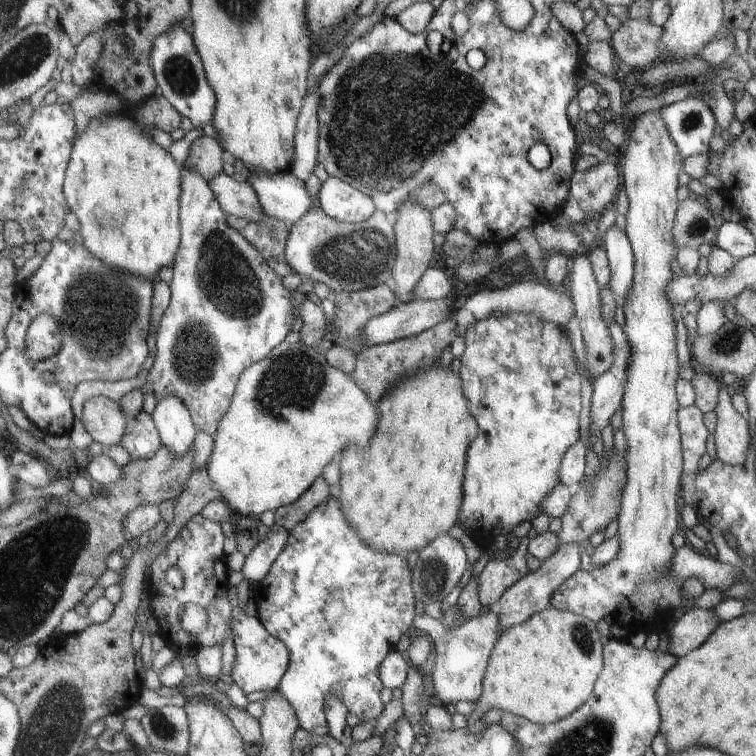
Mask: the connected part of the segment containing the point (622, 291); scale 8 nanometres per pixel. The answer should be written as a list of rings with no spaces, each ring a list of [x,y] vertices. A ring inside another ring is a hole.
[[[613,225],[605,234],[603,244],[607,250],[611,279],[609,286],[617,306],[624,306],[634,276],[635,256],[628,235]]]

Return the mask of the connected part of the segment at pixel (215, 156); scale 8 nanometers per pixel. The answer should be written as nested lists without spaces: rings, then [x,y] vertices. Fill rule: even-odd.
[[[202,135],[191,144],[183,164],[210,182],[223,172],[222,152],[216,139]]]

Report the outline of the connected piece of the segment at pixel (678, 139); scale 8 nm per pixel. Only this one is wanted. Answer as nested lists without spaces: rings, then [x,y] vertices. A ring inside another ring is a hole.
[[[688,97],[675,103],[668,102],[660,109],[659,114],[667,124],[669,135],[673,138],[674,144],[678,147],[684,160],[697,154],[709,152],[708,142],[714,134],[716,115],[701,97]]]

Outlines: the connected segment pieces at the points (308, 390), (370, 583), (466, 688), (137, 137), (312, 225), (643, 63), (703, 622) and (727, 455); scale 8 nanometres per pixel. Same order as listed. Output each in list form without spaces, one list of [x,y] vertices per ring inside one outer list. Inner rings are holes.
[[[302,341],[295,343],[279,342],[270,354],[267,354],[261,361],[250,365],[241,374],[236,394],[234,394],[229,409],[225,412],[225,416],[221,418],[221,422],[213,436],[213,449],[210,458],[207,460],[208,474],[218,486],[217,489],[221,494],[221,498],[236,512],[253,518],[258,518],[266,510],[274,512],[276,509],[289,505],[291,502],[296,501],[298,497],[301,497],[309,489],[309,486],[321,476],[324,466],[331,460],[337,459],[345,446],[358,445],[359,447],[365,447],[370,442],[370,438],[372,438],[372,434],[376,430],[376,424],[378,424],[378,410],[376,408],[378,408],[378,402],[372,404],[369,395],[357,385],[357,382],[354,382],[353,378],[350,378],[349,374],[338,370],[326,360],[324,352],[320,351],[318,353],[314,347],[309,347]]]
[[[333,493],[324,499],[324,502],[316,505],[308,516],[289,530],[289,537],[286,541],[284,550],[274,560],[268,574],[258,583],[258,590],[255,591],[255,604],[257,605],[257,617],[262,621],[262,624],[267,628],[267,631],[276,638],[282,640],[290,649],[290,664],[288,670],[278,683],[278,690],[282,696],[295,708],[295,713],[298,717],[298,722],[301,723],[300,728],[313,732],[317,735],[328,735],[329,725],[325,719],[325,698],[328,695],[337,696],[347,707],[348,712],[355,714],[363,720],[374,720],[379,718],[382,711],[385,709],[382,700],[380,700],[380,690],[382,690],[382,679],[380,677],[381,665],[386,657],[389,656],[390,650],[396,648],[400,636],[408,631],[412,618],[414,618],[414,592],[412,592],[413,578],[410,578],[410,566],[406,562],[406,558],[400,553],[387,553],[379,551],[372,545],[367,545],[358,534],[358,530],[354,528],[343,513],[341,502],[337,497],[337,493]]]
[[[484,609],[477,617],[466,619],[455,627],[445,627],[441,619],[423,614],[412,625],[416,632],[428,634],[433,641],[434,655],[430,662],[433,671],[433,702],[446,708],[452,708],[459,700],[477,701],[483,693],[483,678],[487,664],[501,635],[499,616],[494,609]]]
[[[124,116],[92,119],[75,138],[66,169],[65,193],[72,212],[81,224],[79,242],[105,263],[142,275],[156,284],[156,280],[160,279],[158,270],[172,264],[181,244],[182,176],[176,160],[152,142],[150,136],[132,120]]]
[[[312,207],[300,220],[290,224],[289,237],[284,249],[285,261],[294,273],[317,282],[324,282],[335,293],[346,291],[354,293],[381,285],[390,278],[390,270],[397,262],[397,240],[394,240],[395,226],[390,224],[386,213],[378,211],[368,221],[343,223],[327,215],[322,207]]]
[[[628,19],[612,33],[612,46],[622,62],[639,72],[661,58],[659,38],[663,28],[638,19]]]
[[[690,608],[670,629],[668,652],[679,658],[687,655],[706,642],[719,624],[714,608]]]
[[[727,386],[719,390],[714,411],[717,425],[713,434],[718,462],[732,466],[742,464],[750,444],[749,421],[735,409]]]

